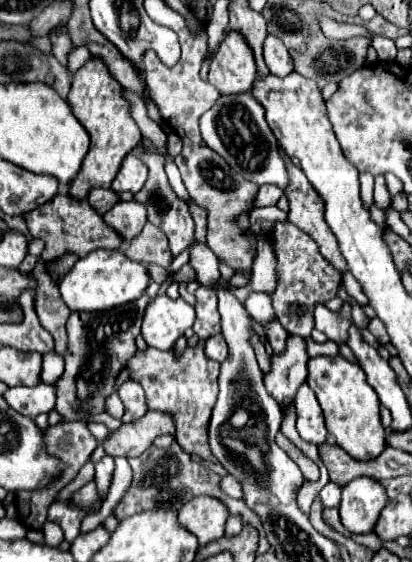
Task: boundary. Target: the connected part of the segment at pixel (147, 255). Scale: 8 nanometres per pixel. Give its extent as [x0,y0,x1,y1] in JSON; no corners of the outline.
[124,223,172,267]

